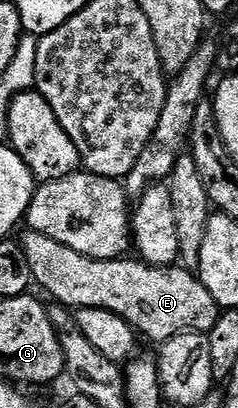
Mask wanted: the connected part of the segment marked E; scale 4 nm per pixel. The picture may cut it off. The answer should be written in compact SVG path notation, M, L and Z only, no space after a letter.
M28 229L18 237L20 247L26 255L26 263L30 263L32 280L38 286L41 285L49 293L53 302L67 306L75 311L78 309L105 309L114 311L126 323L130 323L141 338L149 337L155 343L169 341L183 333L209 333L218 323L221 315L221 307L206 291L206 287L200 282L199 276L193 270L175 265L147 265L139 259L117 259L115 261L103 261L102 259L90 259L84 257L78 251L70 251L62 243L50 239L50 235L42 235L38 231Z

